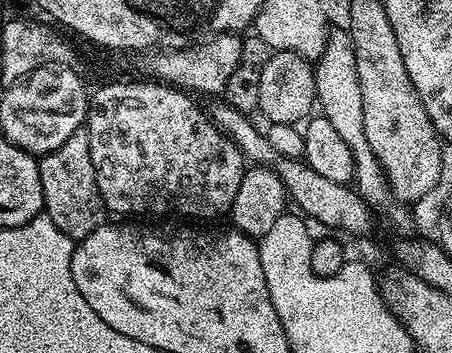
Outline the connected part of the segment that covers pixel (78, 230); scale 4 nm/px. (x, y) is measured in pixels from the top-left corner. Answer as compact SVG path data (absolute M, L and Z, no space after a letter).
M82 125L79 129L75 129L75 133L71 133L71 137L67 137L67 141L63 141L63 145L59 145L59 149L55 149L49 155L40 156L39 177L43 181L44 214L49 215L51 221L55 221L55 225L59 225L59 229L63 229L63 233L67 233L67 237L80 241L87 238L96 227L101 226L107 212L105 202L101 200L99 193L95 165L91 165L89 131L86 127Z

